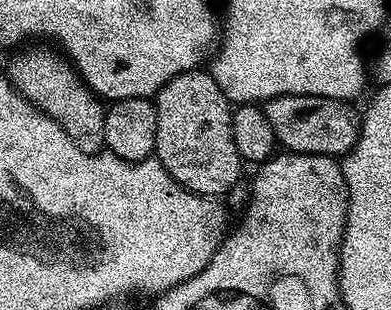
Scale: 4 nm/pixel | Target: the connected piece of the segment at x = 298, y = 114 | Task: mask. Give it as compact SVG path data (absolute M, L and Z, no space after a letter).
M283 94L264 101L263 107L278 145L291 152L341 158L353 149L361 133L361 116L347 100Z

